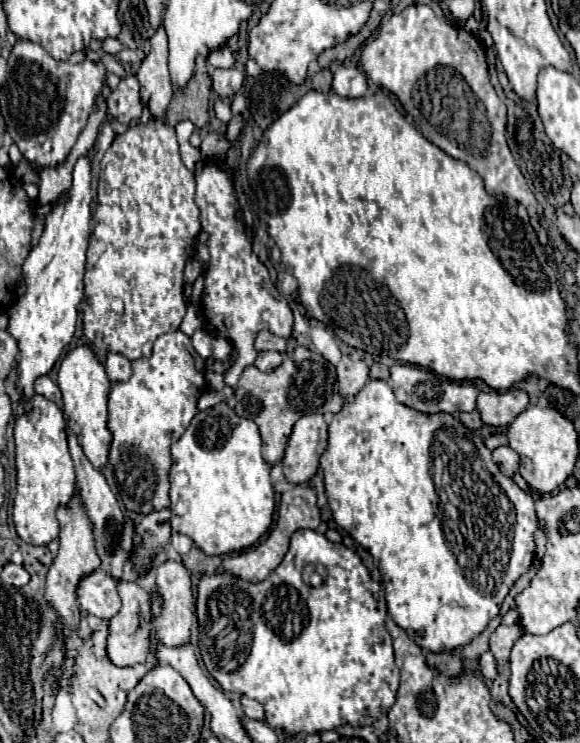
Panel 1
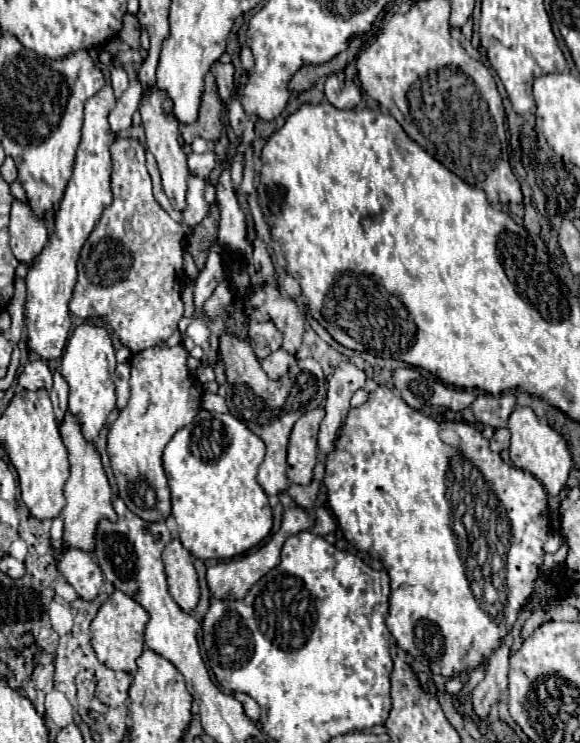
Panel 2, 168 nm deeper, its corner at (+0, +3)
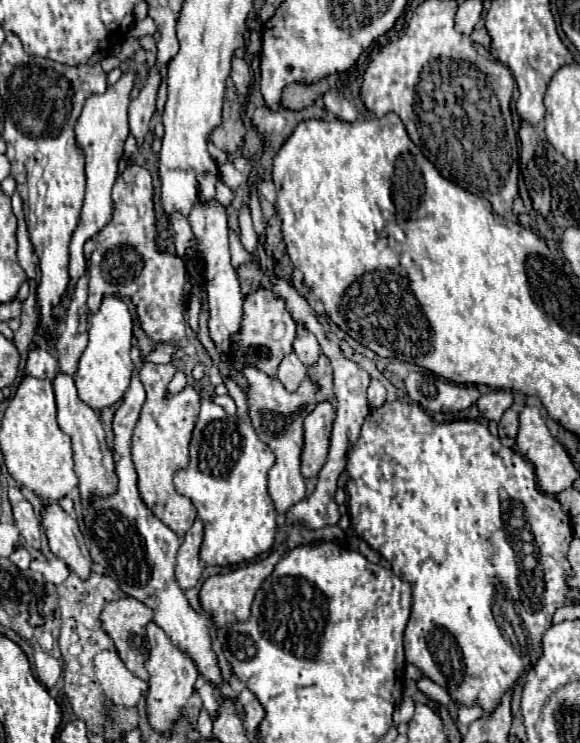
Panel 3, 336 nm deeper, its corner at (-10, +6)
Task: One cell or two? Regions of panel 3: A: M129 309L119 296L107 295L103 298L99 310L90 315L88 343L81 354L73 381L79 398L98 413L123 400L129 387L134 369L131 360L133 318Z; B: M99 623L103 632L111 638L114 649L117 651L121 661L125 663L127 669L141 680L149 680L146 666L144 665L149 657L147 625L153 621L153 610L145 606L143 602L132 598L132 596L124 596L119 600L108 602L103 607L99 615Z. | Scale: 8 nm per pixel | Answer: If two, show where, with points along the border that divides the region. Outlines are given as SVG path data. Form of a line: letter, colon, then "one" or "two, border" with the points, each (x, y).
A: one
B: one

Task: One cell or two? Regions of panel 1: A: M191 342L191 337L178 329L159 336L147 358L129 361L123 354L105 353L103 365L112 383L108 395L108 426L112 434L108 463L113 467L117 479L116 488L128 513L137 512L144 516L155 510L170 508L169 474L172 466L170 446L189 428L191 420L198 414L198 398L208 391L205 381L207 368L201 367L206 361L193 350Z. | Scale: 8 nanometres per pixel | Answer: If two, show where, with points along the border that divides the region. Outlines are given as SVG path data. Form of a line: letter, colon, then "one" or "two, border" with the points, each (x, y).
A: two, border (132, 361), (129, 377), (112, 383)

